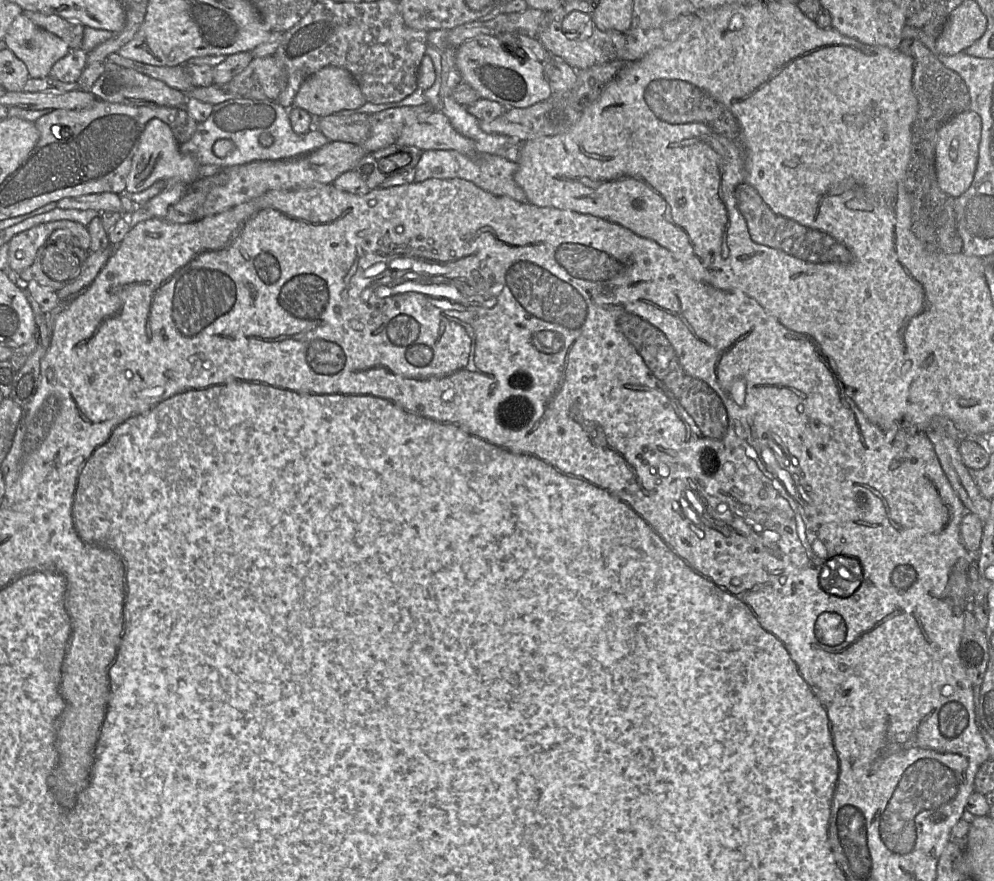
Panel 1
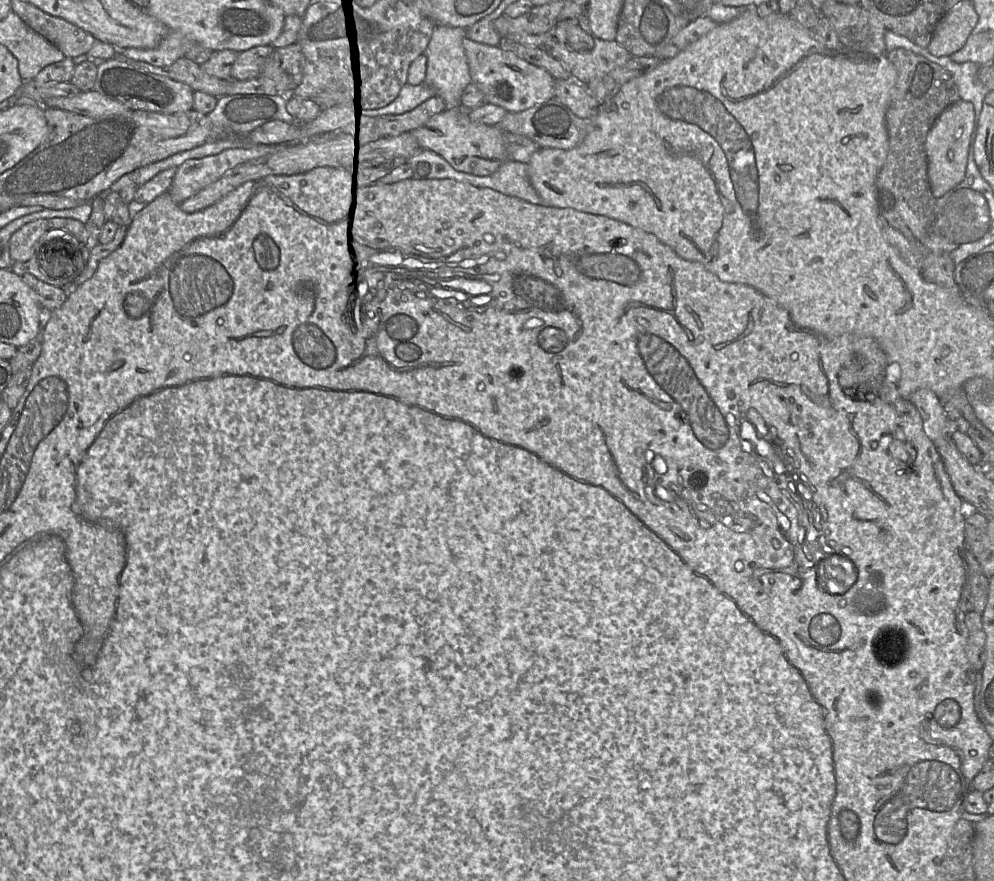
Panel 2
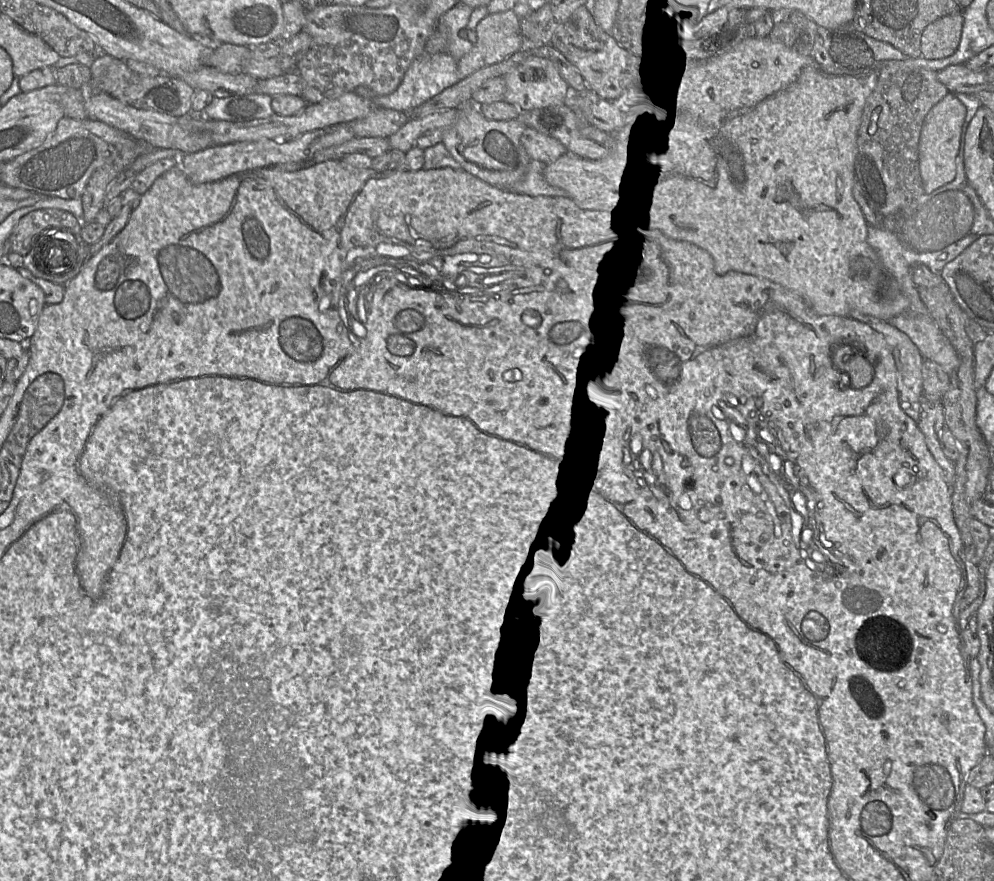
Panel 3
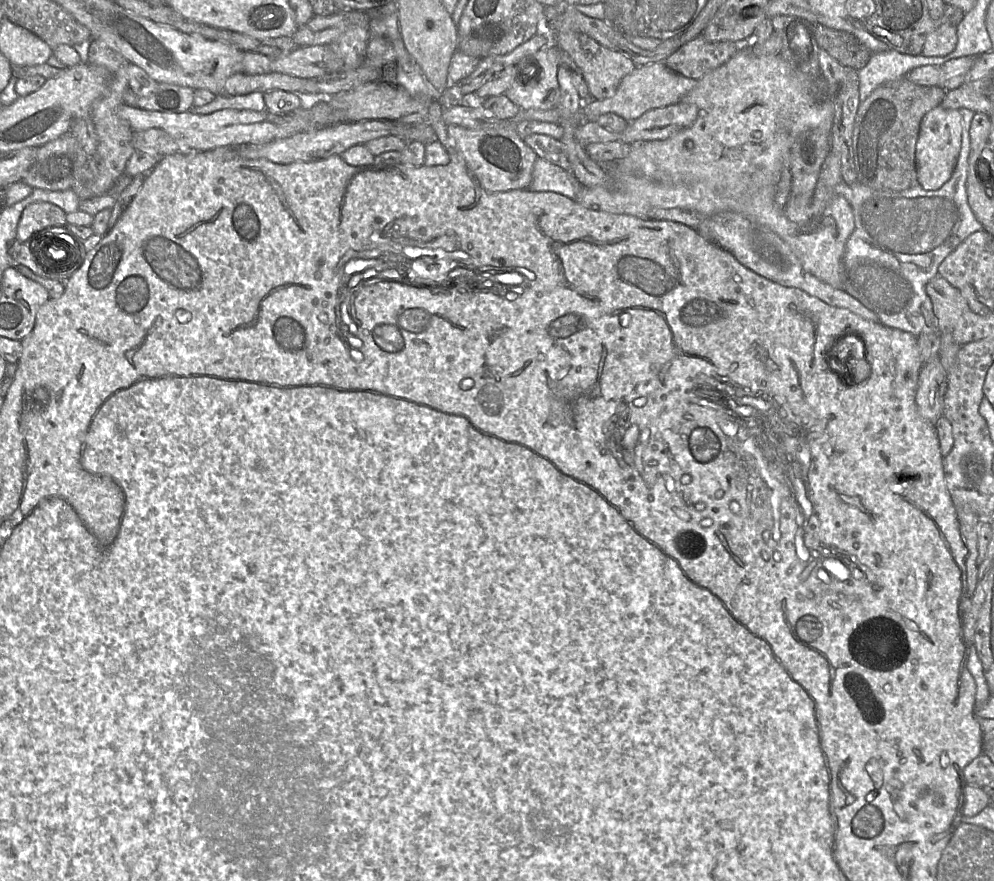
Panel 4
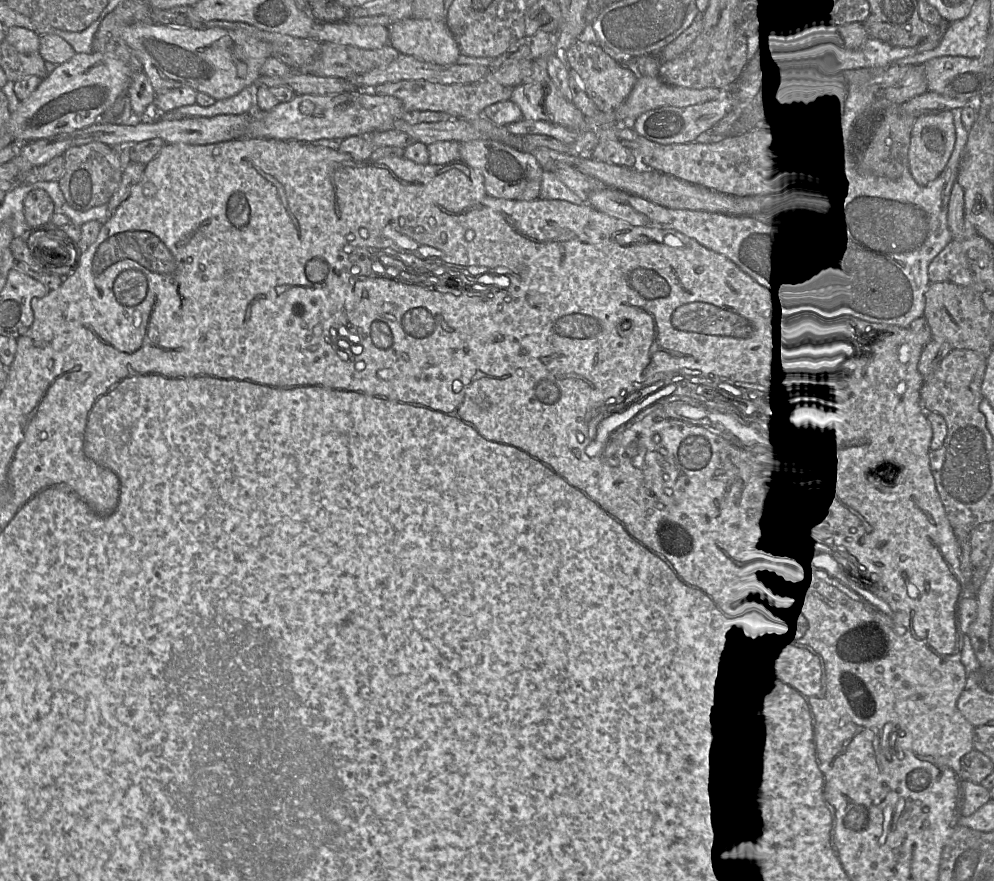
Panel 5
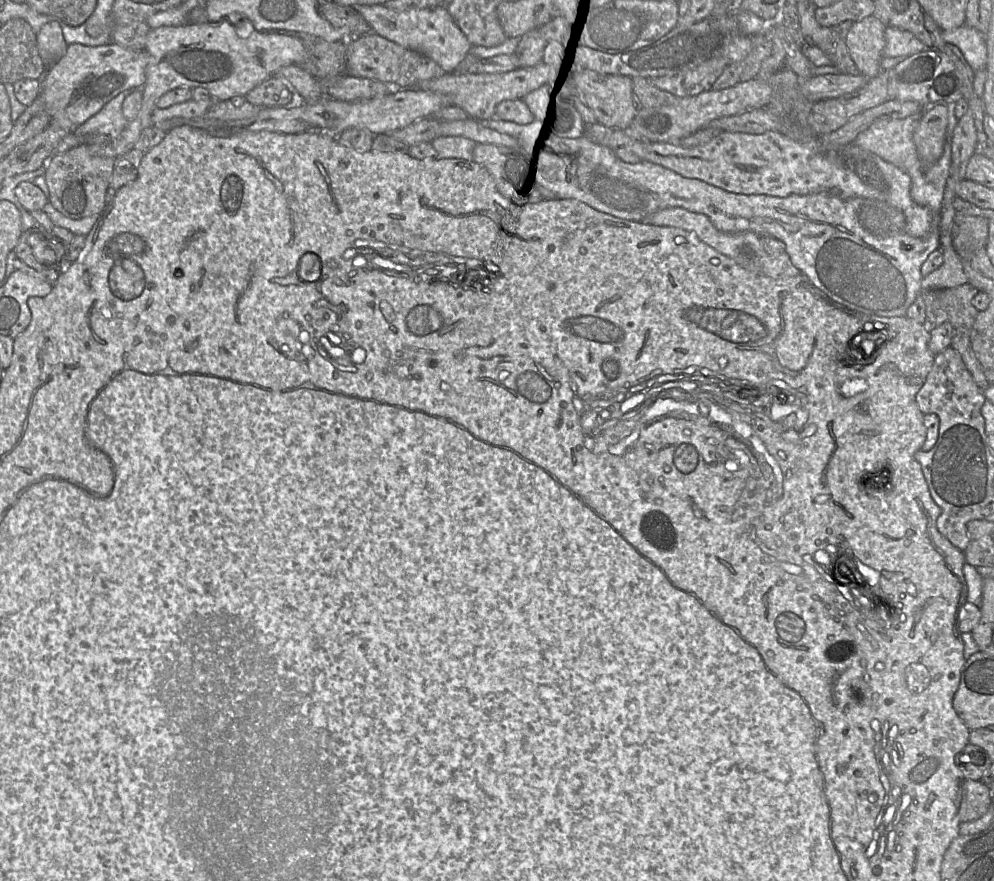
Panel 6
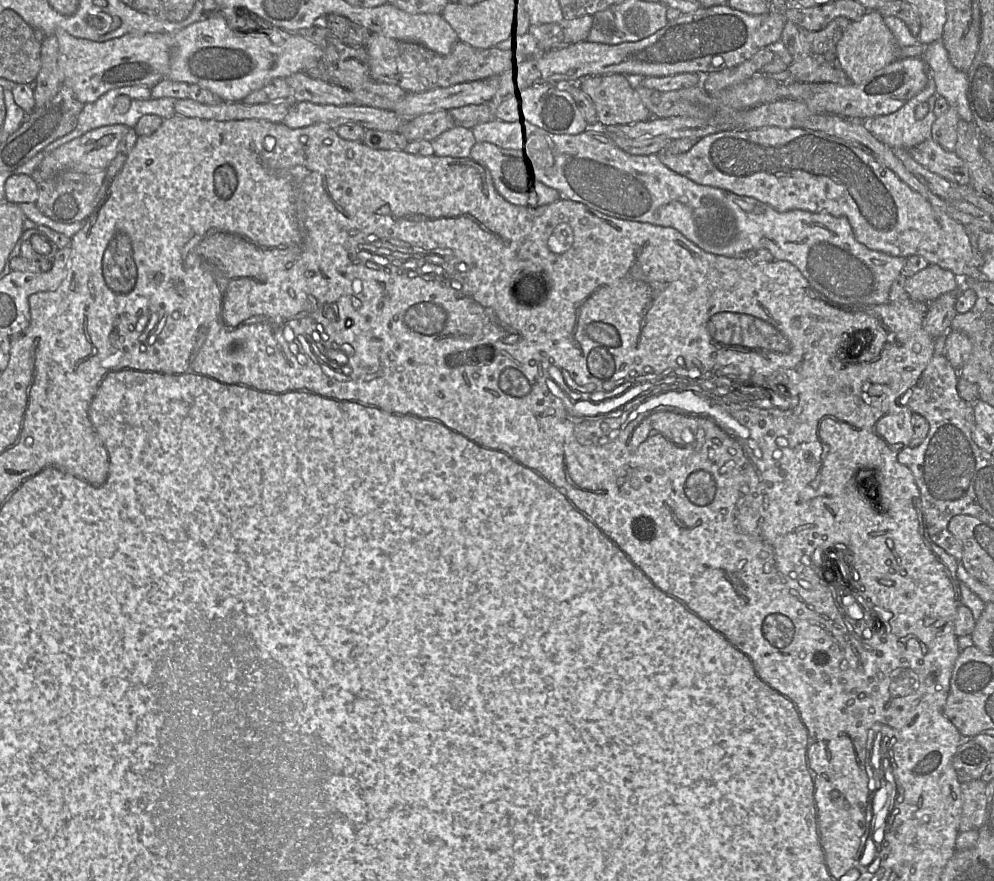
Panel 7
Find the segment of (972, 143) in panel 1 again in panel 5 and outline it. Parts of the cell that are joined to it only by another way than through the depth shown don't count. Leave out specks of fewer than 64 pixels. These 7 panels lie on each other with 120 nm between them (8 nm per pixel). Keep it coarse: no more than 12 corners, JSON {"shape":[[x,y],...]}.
{"shape":[[952,111],[916,118],[909,169],[935,180],[956,141]]}

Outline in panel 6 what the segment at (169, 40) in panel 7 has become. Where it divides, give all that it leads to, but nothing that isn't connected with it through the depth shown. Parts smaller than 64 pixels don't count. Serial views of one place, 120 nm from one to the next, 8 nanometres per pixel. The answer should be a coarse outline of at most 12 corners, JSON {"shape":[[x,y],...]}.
{"shape":[[70,44],[41,80],[50,119],[73,130],[141,89],[149,56]]}

